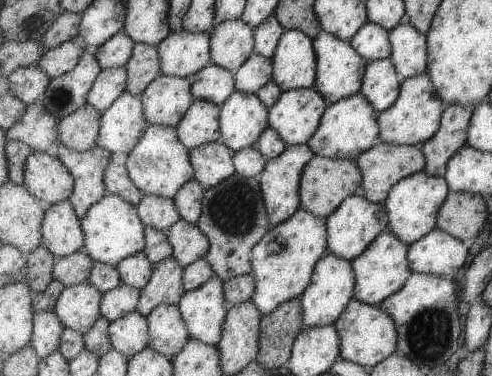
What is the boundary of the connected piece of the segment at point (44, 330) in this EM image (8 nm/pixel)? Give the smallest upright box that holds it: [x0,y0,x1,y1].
[31,311,66,359]

